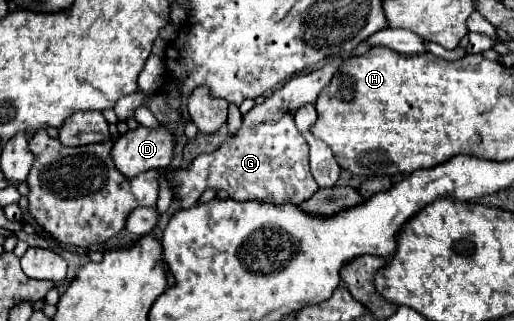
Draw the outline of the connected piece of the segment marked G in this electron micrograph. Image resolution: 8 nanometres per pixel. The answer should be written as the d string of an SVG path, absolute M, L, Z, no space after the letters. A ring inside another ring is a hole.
M337 58L319 70L291 78L283 88L267 96L263 104L257 104L249 114L245 114L239 132L235 136L227 136L221 148L211 154L197 156L189 168L179 170L175 174L175 194L181 198L181 206L195 206L207 188L225 190L233 200L257 200L271 204L301 204L311 198L319 186L309 172L309 144L295 126L293 116L297 110L287 114L285 106L301 108L307 102L315 102L321 88L331 82L343 62L343 58Z

